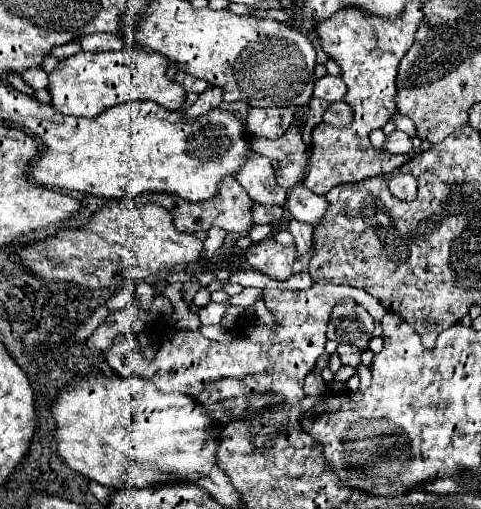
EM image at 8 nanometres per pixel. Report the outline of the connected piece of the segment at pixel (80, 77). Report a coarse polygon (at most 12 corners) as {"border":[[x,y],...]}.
{"border":[[127,47],[49,73],[51,105],[97,117],[129,103],[185,105],[169,59]]}

